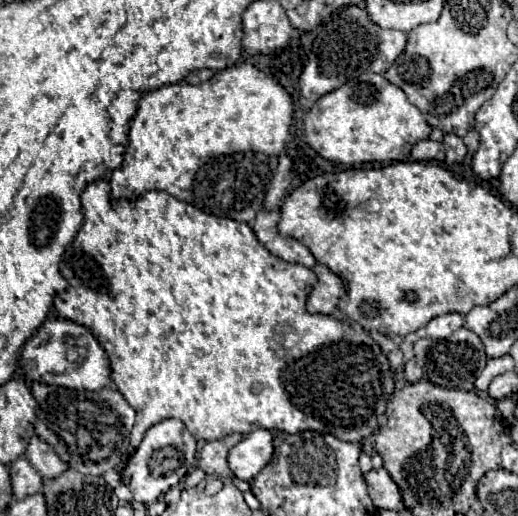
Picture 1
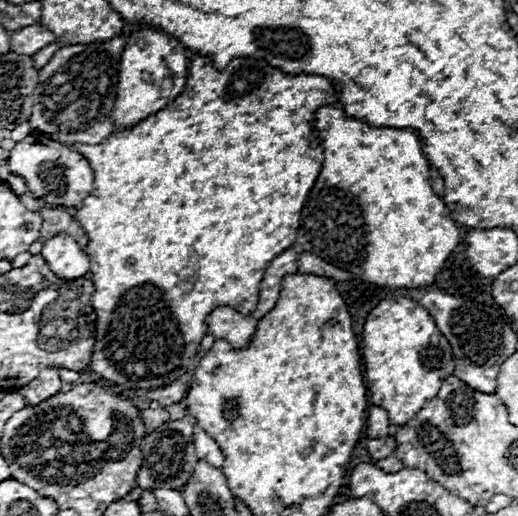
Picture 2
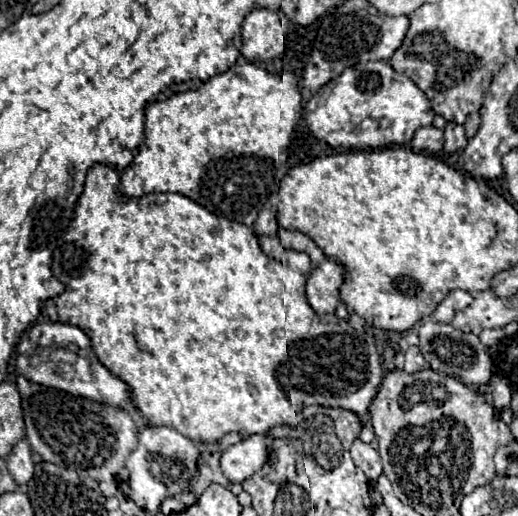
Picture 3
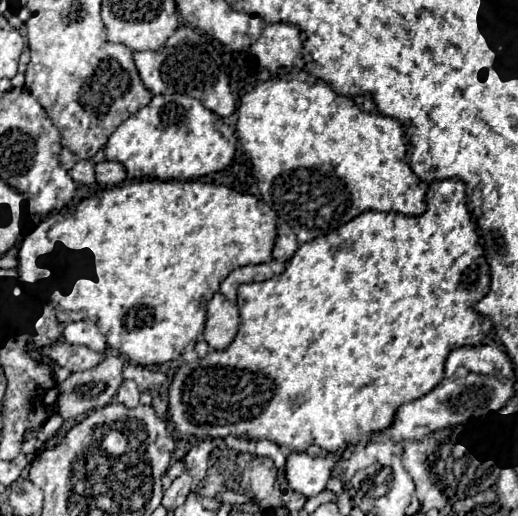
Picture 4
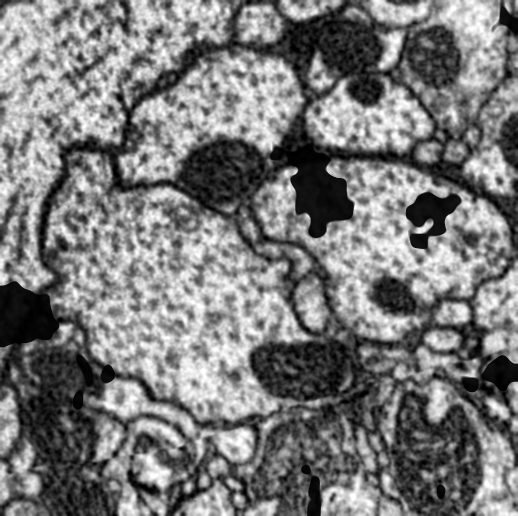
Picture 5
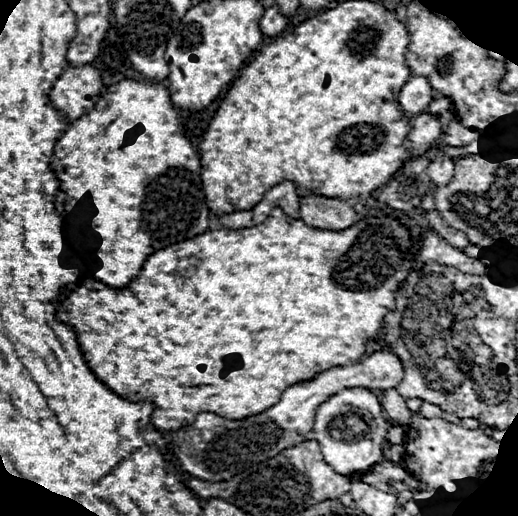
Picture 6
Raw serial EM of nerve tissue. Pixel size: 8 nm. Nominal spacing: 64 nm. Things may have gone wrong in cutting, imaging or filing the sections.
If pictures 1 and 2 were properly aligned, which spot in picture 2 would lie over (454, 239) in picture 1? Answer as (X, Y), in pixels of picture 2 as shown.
(290, 451)

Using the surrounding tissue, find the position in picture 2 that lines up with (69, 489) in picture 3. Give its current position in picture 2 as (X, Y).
(15, 89)

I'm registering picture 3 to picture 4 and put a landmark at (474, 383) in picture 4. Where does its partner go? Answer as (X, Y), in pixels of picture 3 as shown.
(57, 357)

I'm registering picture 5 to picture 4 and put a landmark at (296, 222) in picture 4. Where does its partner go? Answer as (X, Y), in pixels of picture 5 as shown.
(239, 199)

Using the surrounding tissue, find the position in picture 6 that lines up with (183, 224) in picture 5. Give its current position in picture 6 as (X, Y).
(192, 272)

